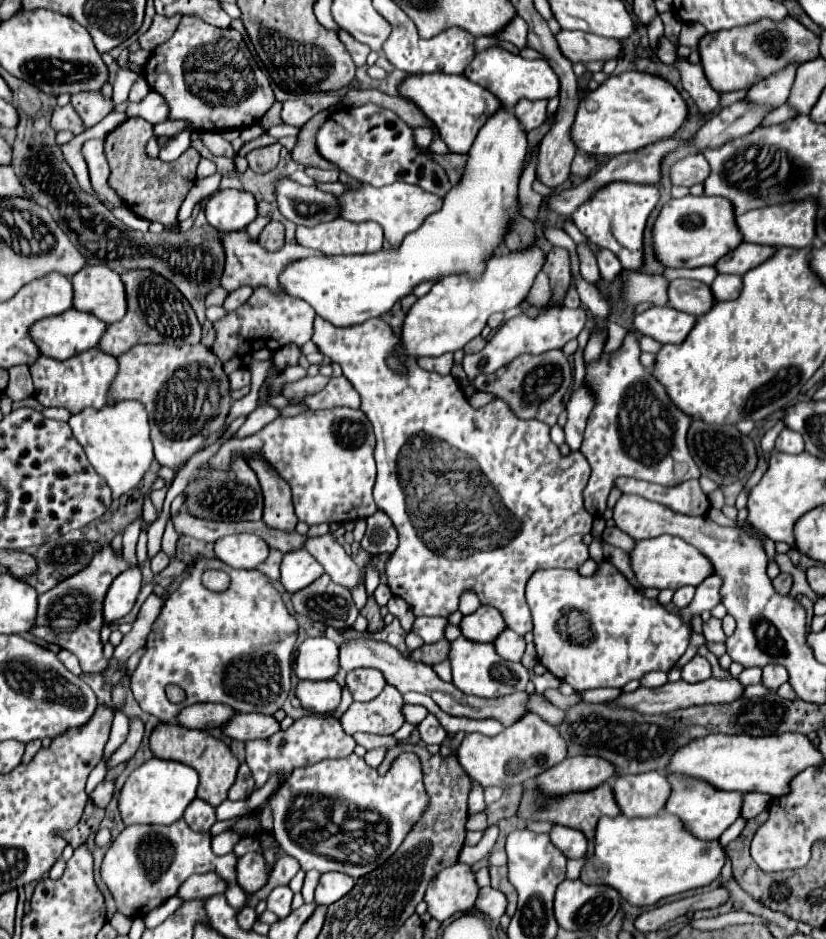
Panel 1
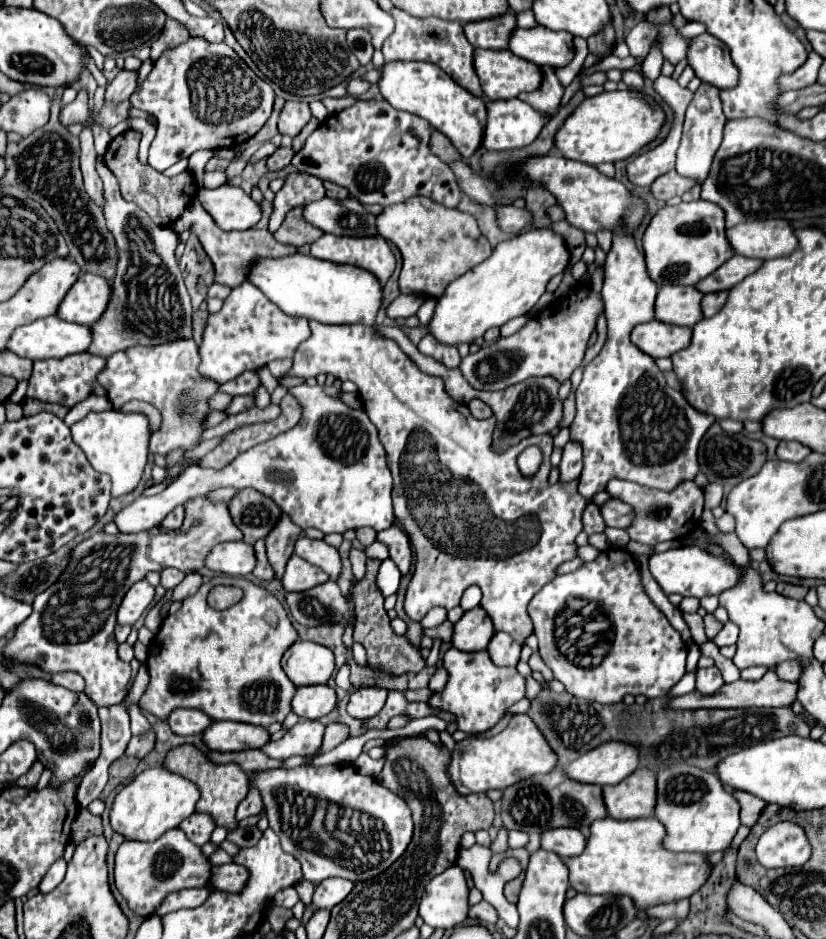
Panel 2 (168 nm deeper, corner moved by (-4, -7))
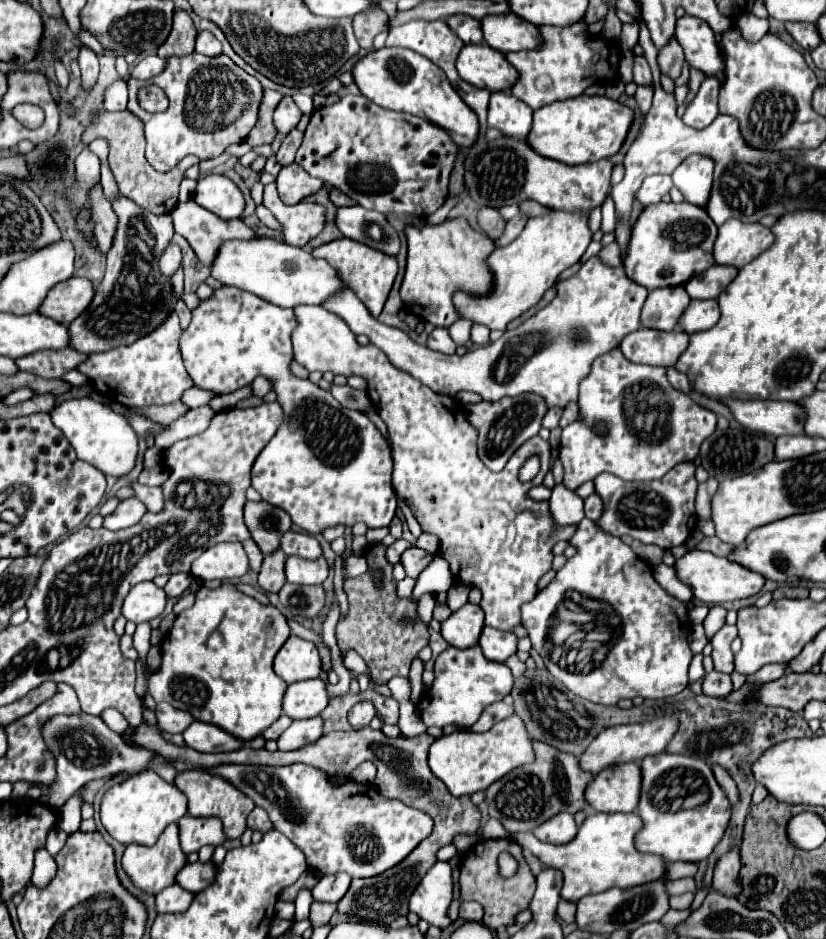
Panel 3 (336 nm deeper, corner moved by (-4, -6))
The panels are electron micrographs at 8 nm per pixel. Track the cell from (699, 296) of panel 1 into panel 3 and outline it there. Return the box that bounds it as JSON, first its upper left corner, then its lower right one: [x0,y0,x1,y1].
[641,285,691,331]

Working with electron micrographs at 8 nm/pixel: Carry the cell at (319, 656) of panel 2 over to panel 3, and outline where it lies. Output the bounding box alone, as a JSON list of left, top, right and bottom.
[273,635,323,683]

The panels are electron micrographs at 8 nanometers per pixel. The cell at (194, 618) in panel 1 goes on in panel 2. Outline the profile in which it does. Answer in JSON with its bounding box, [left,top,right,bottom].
[139,576,299,728]

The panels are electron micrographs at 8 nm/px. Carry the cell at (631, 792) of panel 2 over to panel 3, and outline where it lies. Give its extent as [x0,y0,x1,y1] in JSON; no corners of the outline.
[587,763,641,813]

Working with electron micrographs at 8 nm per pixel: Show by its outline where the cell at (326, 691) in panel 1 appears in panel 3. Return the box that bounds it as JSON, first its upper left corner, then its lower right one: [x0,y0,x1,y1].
[283,679,329,719]

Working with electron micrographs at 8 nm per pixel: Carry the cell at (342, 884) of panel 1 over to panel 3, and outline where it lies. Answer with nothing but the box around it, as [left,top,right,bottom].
[313,873,351,903]

